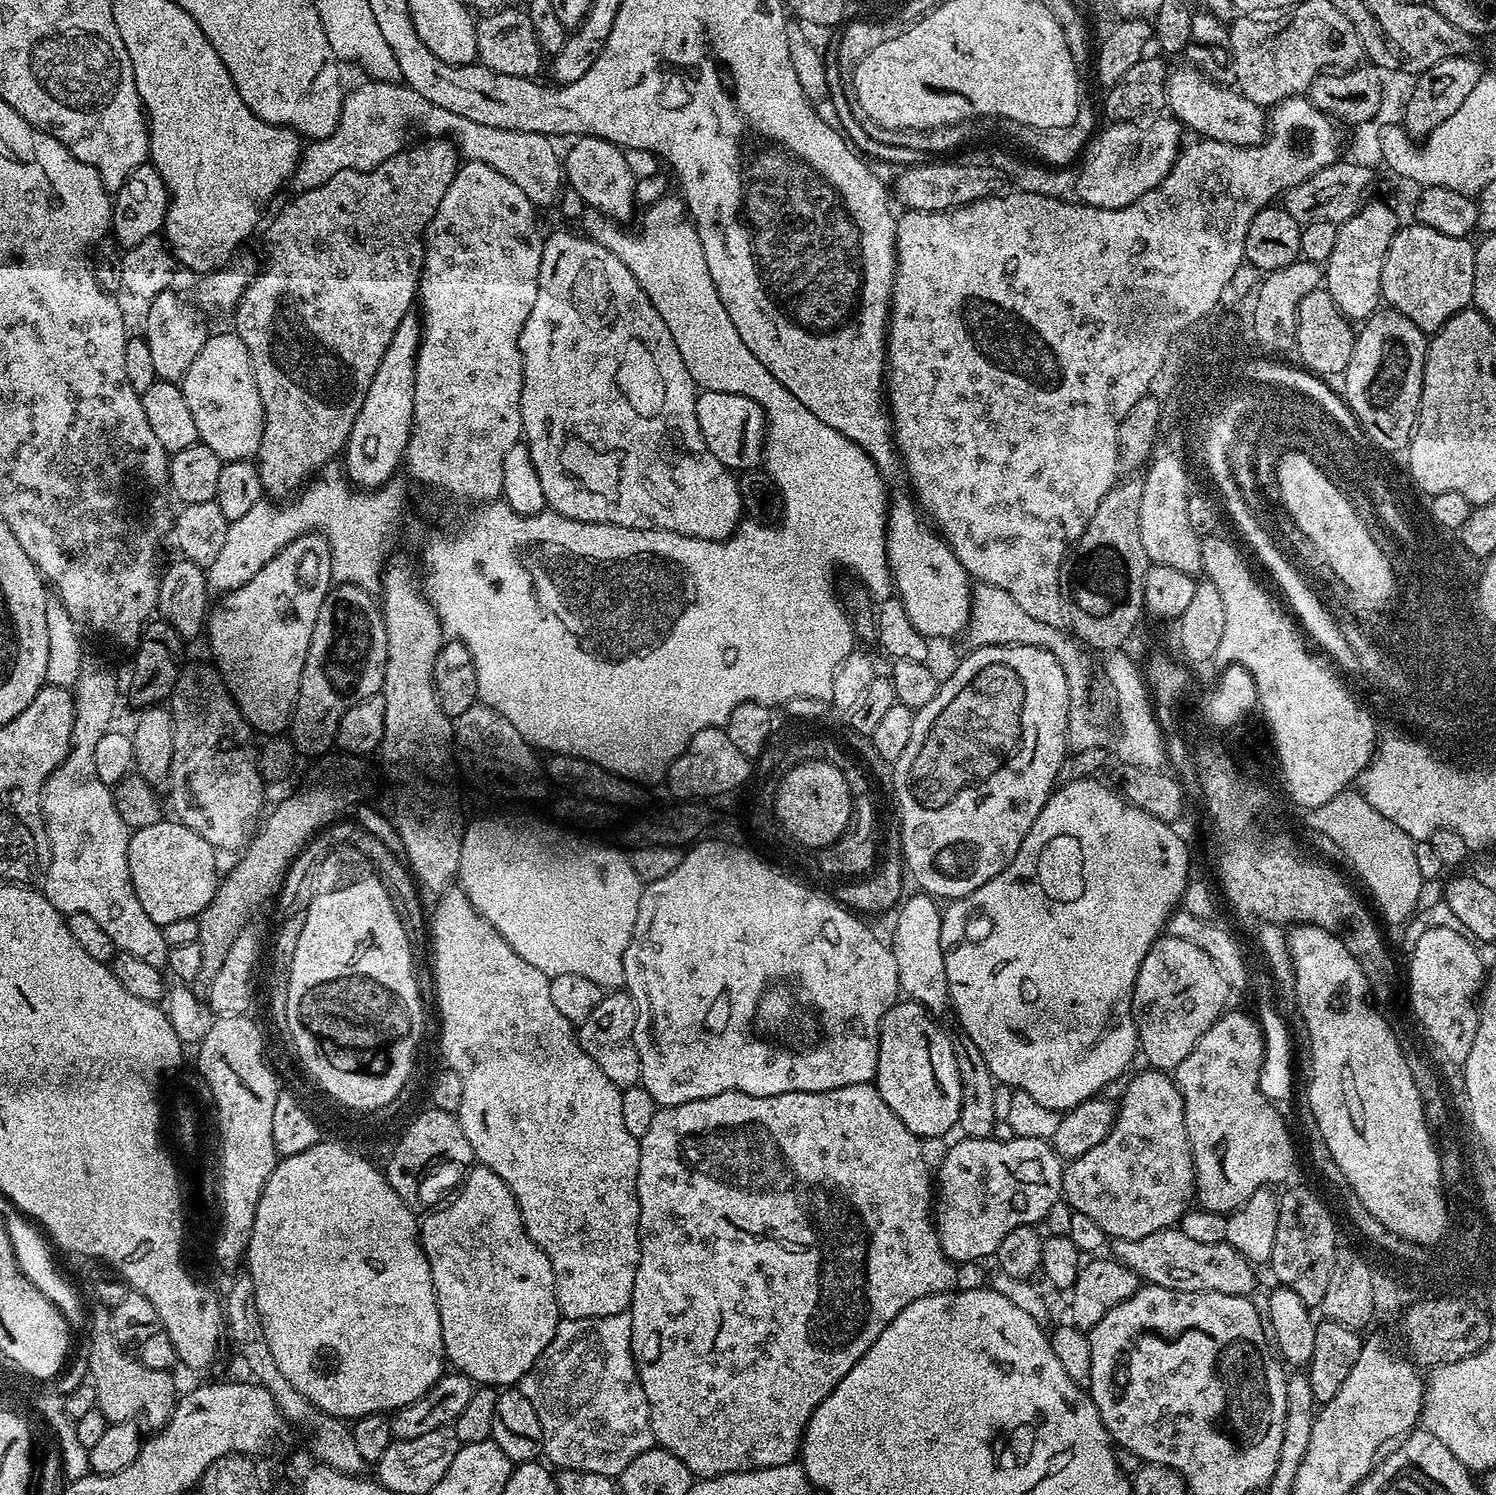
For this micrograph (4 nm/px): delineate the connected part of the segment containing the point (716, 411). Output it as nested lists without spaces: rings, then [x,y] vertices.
[[[701,391],[696,397],[696,413],[702,438],[718,462],[733,470],[752,470],[763,461],[766,417],[758,402],[742,394]]]

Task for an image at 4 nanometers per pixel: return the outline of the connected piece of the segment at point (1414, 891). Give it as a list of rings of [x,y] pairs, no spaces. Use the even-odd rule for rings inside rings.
[[[1345,790],[1330,802],[1311,809],[1307,813],[1308,824],[1316,832],[1321,832],[1328,840],[1333,840],[1344,851],[1346,859],[1352,863],[1354,871],[1360,875],[1362,883],[1372,895],[1375,911],[1381,912],[1383,923],[1403,925],[1413,919],[1417,911],[1419,890],[1424,878],[1418,872],[1415,858],[1415,840],[1403,832],[1394,822],[1390,822],[1359,791]]]

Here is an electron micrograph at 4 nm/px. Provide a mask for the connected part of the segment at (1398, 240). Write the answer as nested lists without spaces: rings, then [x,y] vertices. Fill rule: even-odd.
[[[1411,223],[1397,227],[1390,250],[1386,250],[1380,294],[1391,311],[1401,312],[1414,326],[1431,334],[1472,304],[1476,244],[1466,236],[1450,238],[1450,234],[1438,234],[1425,224]]]

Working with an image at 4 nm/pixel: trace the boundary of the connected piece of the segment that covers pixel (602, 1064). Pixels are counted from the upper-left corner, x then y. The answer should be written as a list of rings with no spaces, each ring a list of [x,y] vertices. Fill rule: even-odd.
[[[612,990],[600,999],[598,1006],[594,1006],[590,1018],[578,1026],[582,1050],[594,1058],[598,1070],[602,1070],[602,1074],[606,1074],[606,1078],[610,1078],[610,1082],[614,1082],[621,1090],[640,1084],[640,1059],[634,1042],[635,1025],[636,1007],[632,997],[627,991]]]

